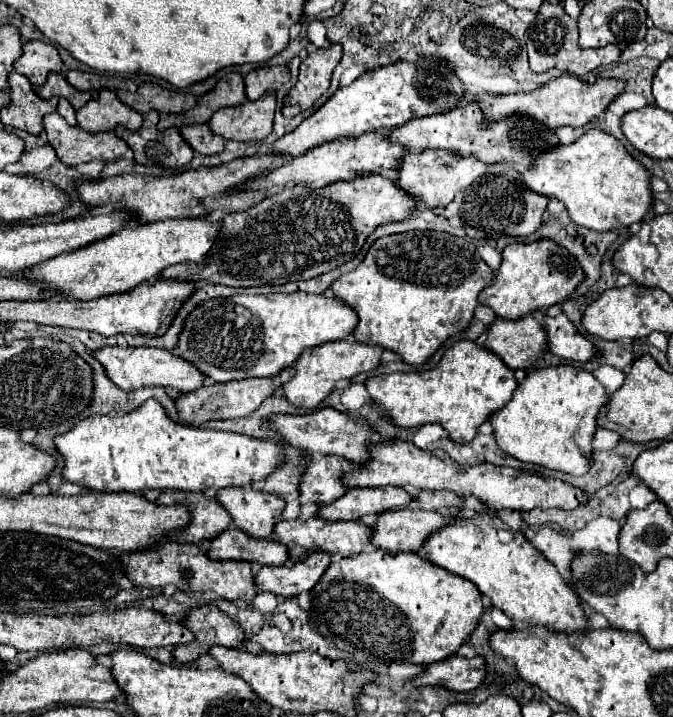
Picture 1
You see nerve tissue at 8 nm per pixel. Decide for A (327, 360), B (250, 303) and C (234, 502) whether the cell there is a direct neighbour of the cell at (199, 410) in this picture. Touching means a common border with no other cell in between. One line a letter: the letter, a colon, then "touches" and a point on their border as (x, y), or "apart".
A: touches (291, 378)
B: touches (251, 377)
C: apart

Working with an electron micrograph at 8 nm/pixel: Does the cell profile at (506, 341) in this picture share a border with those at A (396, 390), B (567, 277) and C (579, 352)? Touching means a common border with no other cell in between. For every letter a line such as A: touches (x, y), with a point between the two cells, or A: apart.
A: touches (499, 357)
B: touches (515, 319)
C: touches (546, 334)

